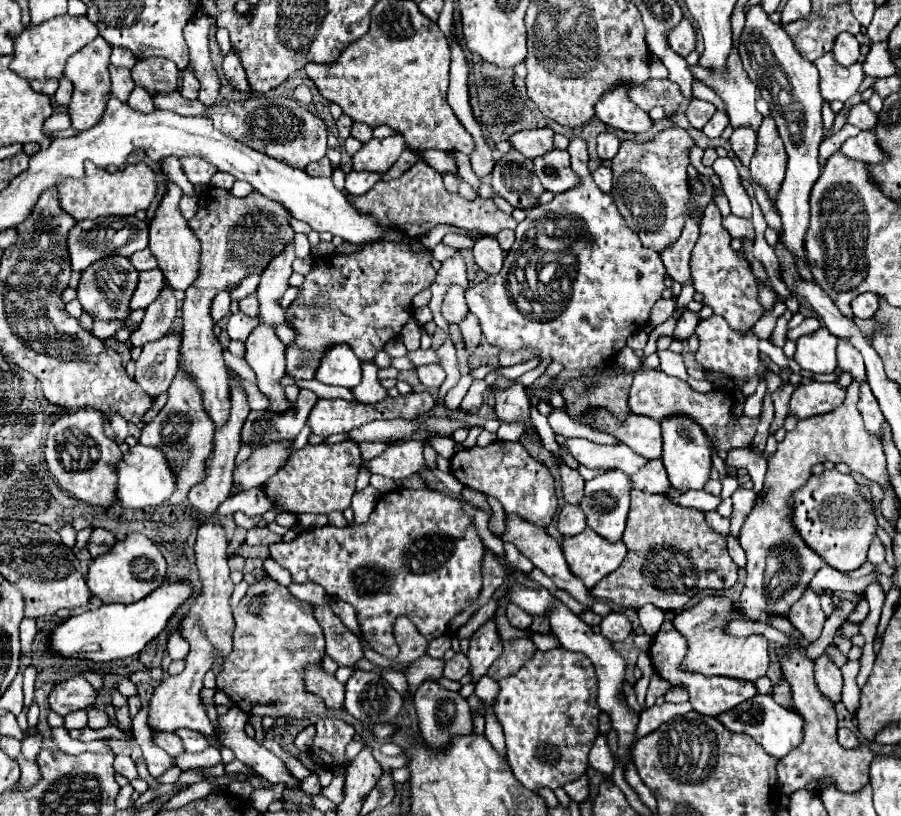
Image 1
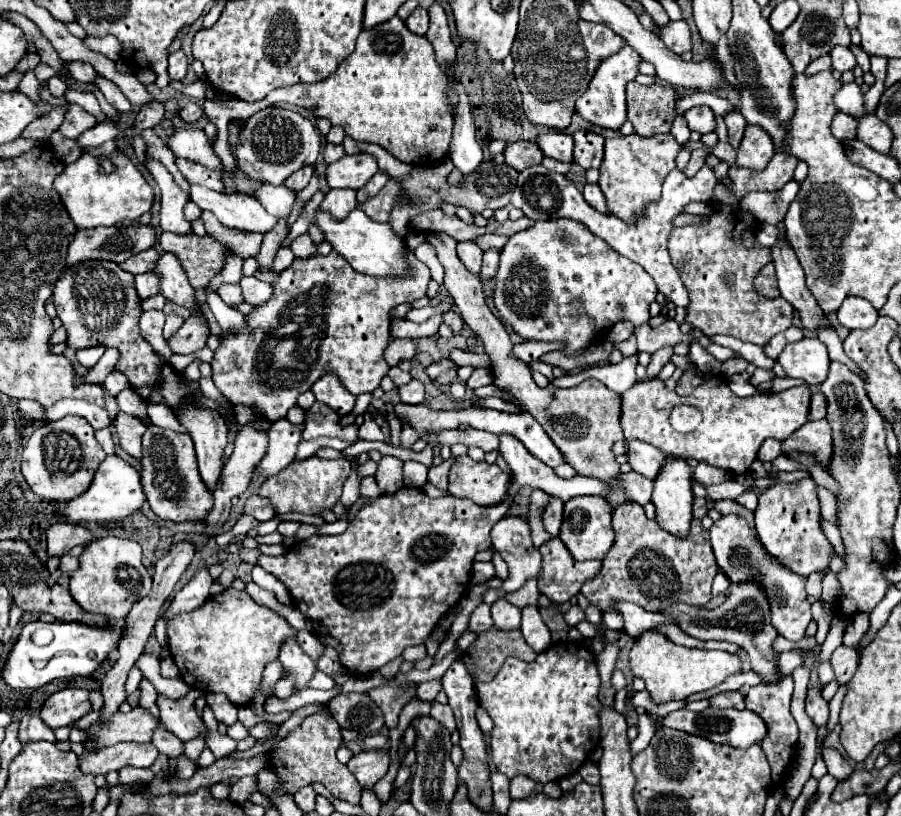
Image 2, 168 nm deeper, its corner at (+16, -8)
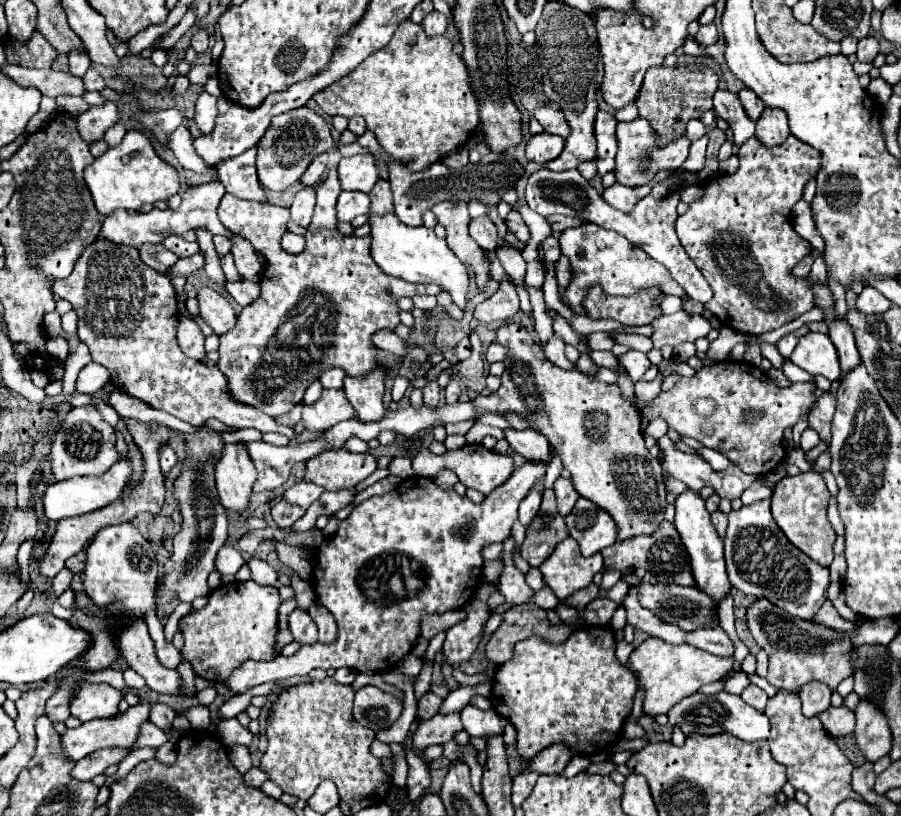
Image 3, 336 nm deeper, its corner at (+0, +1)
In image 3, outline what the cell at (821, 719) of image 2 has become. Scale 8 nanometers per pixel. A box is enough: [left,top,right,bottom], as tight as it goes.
[818,706,854,738]

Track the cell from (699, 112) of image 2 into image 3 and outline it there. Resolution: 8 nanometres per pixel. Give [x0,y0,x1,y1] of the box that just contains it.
[714,90,754,146]

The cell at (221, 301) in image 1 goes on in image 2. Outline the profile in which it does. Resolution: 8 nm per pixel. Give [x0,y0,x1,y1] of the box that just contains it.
[168,313,208,355]

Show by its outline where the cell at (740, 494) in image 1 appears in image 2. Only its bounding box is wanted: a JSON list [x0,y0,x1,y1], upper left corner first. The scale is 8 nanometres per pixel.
[710,515,812,641]

